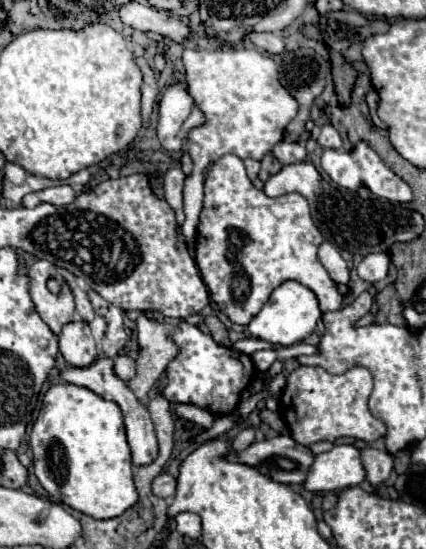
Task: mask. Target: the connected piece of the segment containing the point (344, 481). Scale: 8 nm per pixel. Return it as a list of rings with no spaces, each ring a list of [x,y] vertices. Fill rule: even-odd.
[[[342,444],[316,456],[304,488],[312,492],[338,492],[362,484],[364,478],[366,470],[360,450],[352,444]]]

